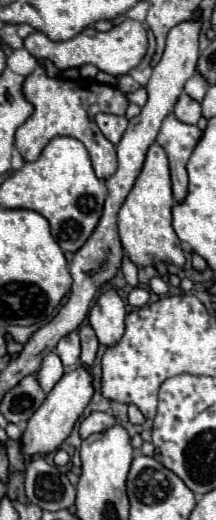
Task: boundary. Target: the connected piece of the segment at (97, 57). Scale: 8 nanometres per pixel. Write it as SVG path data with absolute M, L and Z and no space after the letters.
M127 18L119 26L111 28L109 32L97 32L95 28L85 28L75 38L63 40L63 42L55 42L49 36L45 36L43 32L33 32L25 38L25 48L35 58L51 60L59 70L81 68L83 64L93 64L101 72L107 72L111 76L123 76L129 70L137 68L137 64L143 60L143 56L147 52L147 32L141 22Z

